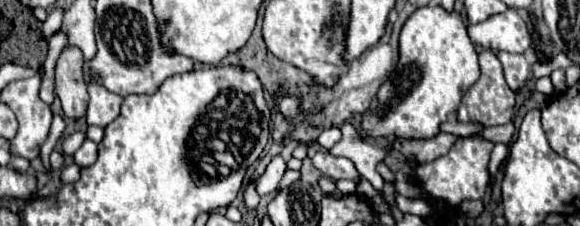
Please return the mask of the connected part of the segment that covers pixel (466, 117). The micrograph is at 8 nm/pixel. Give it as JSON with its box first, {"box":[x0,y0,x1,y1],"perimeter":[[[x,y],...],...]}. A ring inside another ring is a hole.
{"box":[457,50,515,128],"perimeter":[[[483,50],[479,54],[479,70],[481,76],[479,80],[473,84],[473,88],[465,94],[459,110],[457,110],[457,120],[459,122],[477,122],[485,128],[489,126],[501,126],[513,120],[513,110],[515,110],[515,92],[507,86],[505,78],[503,78],[503,68],[499,58],[495,56],[495,52]]]}

